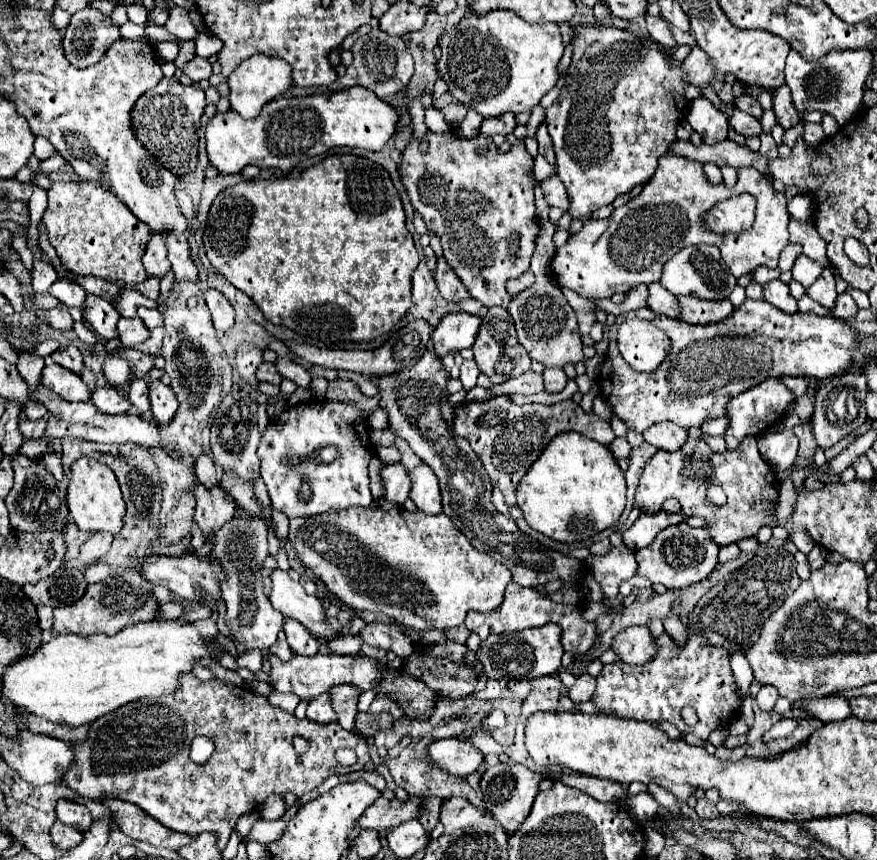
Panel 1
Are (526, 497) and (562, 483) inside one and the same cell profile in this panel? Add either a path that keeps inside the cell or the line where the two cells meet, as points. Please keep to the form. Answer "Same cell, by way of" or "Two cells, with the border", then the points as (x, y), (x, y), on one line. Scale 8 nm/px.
Same cell, by way of (538, 498)

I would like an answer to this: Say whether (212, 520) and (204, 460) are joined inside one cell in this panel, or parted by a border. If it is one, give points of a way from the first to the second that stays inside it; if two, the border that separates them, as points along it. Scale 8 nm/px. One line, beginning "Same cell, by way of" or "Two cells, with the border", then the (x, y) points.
Two cells, with the border (195, 477), (197, 477), (198, 480), (204, 486), (207, 486), (207, 488), (215, 488), (215, 486), (217, 486), (219, 482)

